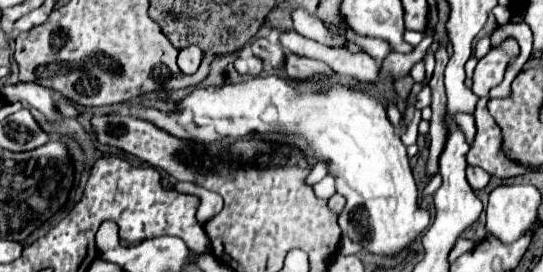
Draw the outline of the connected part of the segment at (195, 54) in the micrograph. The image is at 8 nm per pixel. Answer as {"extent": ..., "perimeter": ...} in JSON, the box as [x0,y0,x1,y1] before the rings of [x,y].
{"extent":[178,45,204,75],"perimeter":[[[196,45],[184,47],[184,49],[180,49],[180,55],[178,55],[178,67],[188,75],[196,73],[202,57],[204,57],[204,53],[200,51],[200,47],[196,47]]]}

